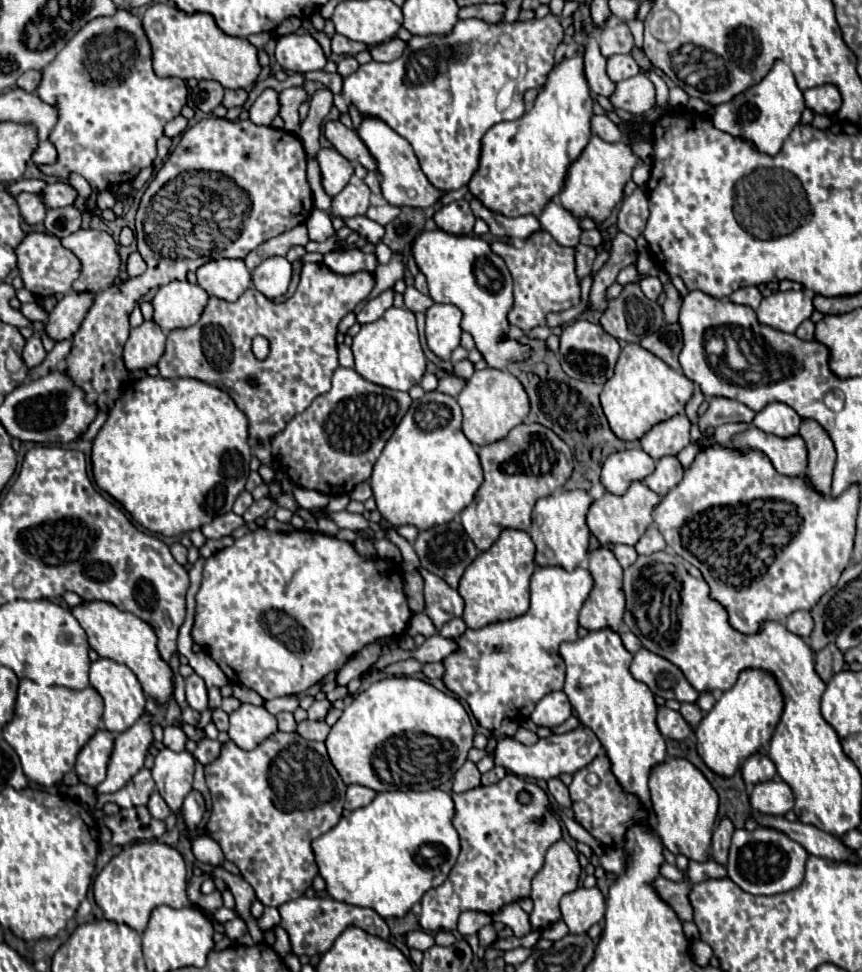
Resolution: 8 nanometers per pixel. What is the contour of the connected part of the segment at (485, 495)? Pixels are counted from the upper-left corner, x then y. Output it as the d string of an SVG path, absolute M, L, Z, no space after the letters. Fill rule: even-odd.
M520 424L508 432L508 438L482 446L478 450L484 482L474 496L474 504L462 510L462 526L480 552L488 550L504 528L530 530L530 514L538 498L550 496L572 476L568 446L546 426Z

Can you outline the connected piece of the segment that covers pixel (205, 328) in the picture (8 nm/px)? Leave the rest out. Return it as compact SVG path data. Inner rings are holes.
M304 264L300 272L300 282L296 292L284 302L272 302L256 288L248 288L238 302L226 302L220 298L210 298L200 320L190 328L176 328L168 332L166 352L158 362L158 370L162 378L200 378L204 382L212 382L204 370L212 368L218 376L218 386L226 390L236 406L248 416L248 436L250 444L270 442L276 434L286 428L296 414L304 412L310 402L322 392L330 390L330 380L334 370L338 368L338 352L336 352L336 332L338 322L362 302L374 286L374 276L368 272L356 272L350 276L340 276L328 270L324 264ZM266 336L270 342L270 352L264 360L258 360L252 354L252 338Z

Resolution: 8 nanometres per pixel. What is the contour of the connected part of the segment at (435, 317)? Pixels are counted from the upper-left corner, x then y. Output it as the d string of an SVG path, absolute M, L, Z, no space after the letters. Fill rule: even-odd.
M434 304L426 310L426 344L440 358L450 360L450 354L460 344L462 312L452 304Z

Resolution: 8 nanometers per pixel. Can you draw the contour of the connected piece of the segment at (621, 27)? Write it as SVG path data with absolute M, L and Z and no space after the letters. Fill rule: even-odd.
M620 22L620 24L606 24L600 32L598 32L598 44L600 44L600 52L602 56L612 56L612 54L630 54L632 46L634 46L634 38L630 28Z

